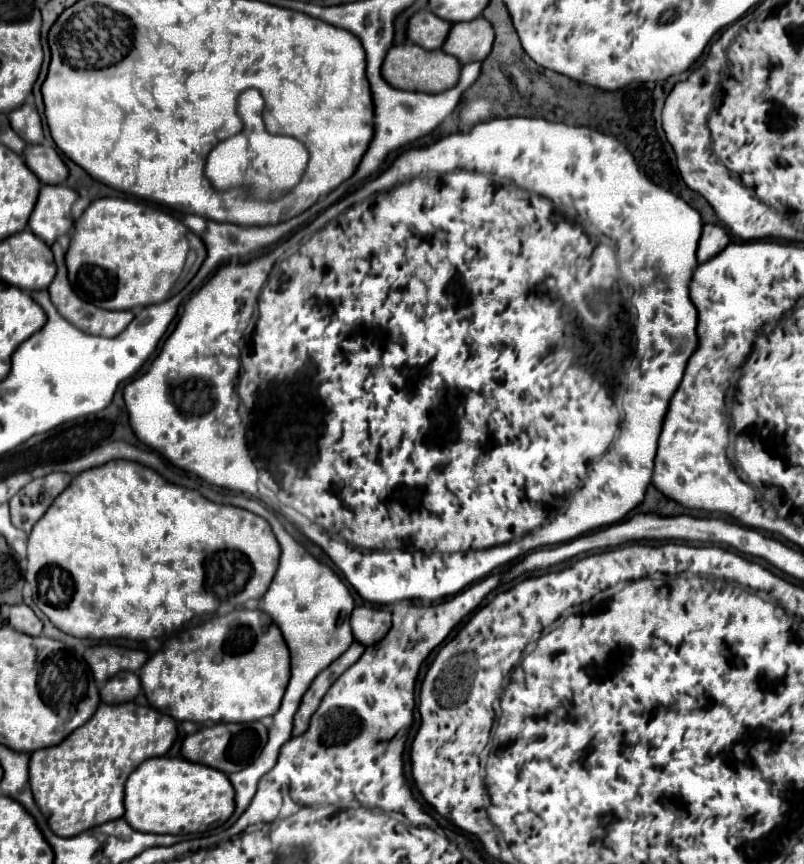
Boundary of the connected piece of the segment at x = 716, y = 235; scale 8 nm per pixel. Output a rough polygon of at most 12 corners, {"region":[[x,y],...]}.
{"region":[[706,224],[696,254],[700,264],[718,256],[730,236],[722,226]]}

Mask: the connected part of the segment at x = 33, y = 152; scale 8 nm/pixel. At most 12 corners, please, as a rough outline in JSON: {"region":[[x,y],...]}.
{"region":[[46,144],[28,146],[24,160],[42,184],[64,184],[70,172]]}

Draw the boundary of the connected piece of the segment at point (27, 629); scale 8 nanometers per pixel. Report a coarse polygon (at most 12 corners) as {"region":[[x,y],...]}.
{"region":[[26,604],[8,608],[8,622],[30,636],[40,636],[42,622]]}

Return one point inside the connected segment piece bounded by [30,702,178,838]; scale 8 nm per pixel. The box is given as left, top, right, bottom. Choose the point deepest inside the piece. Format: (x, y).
(79, 783)

